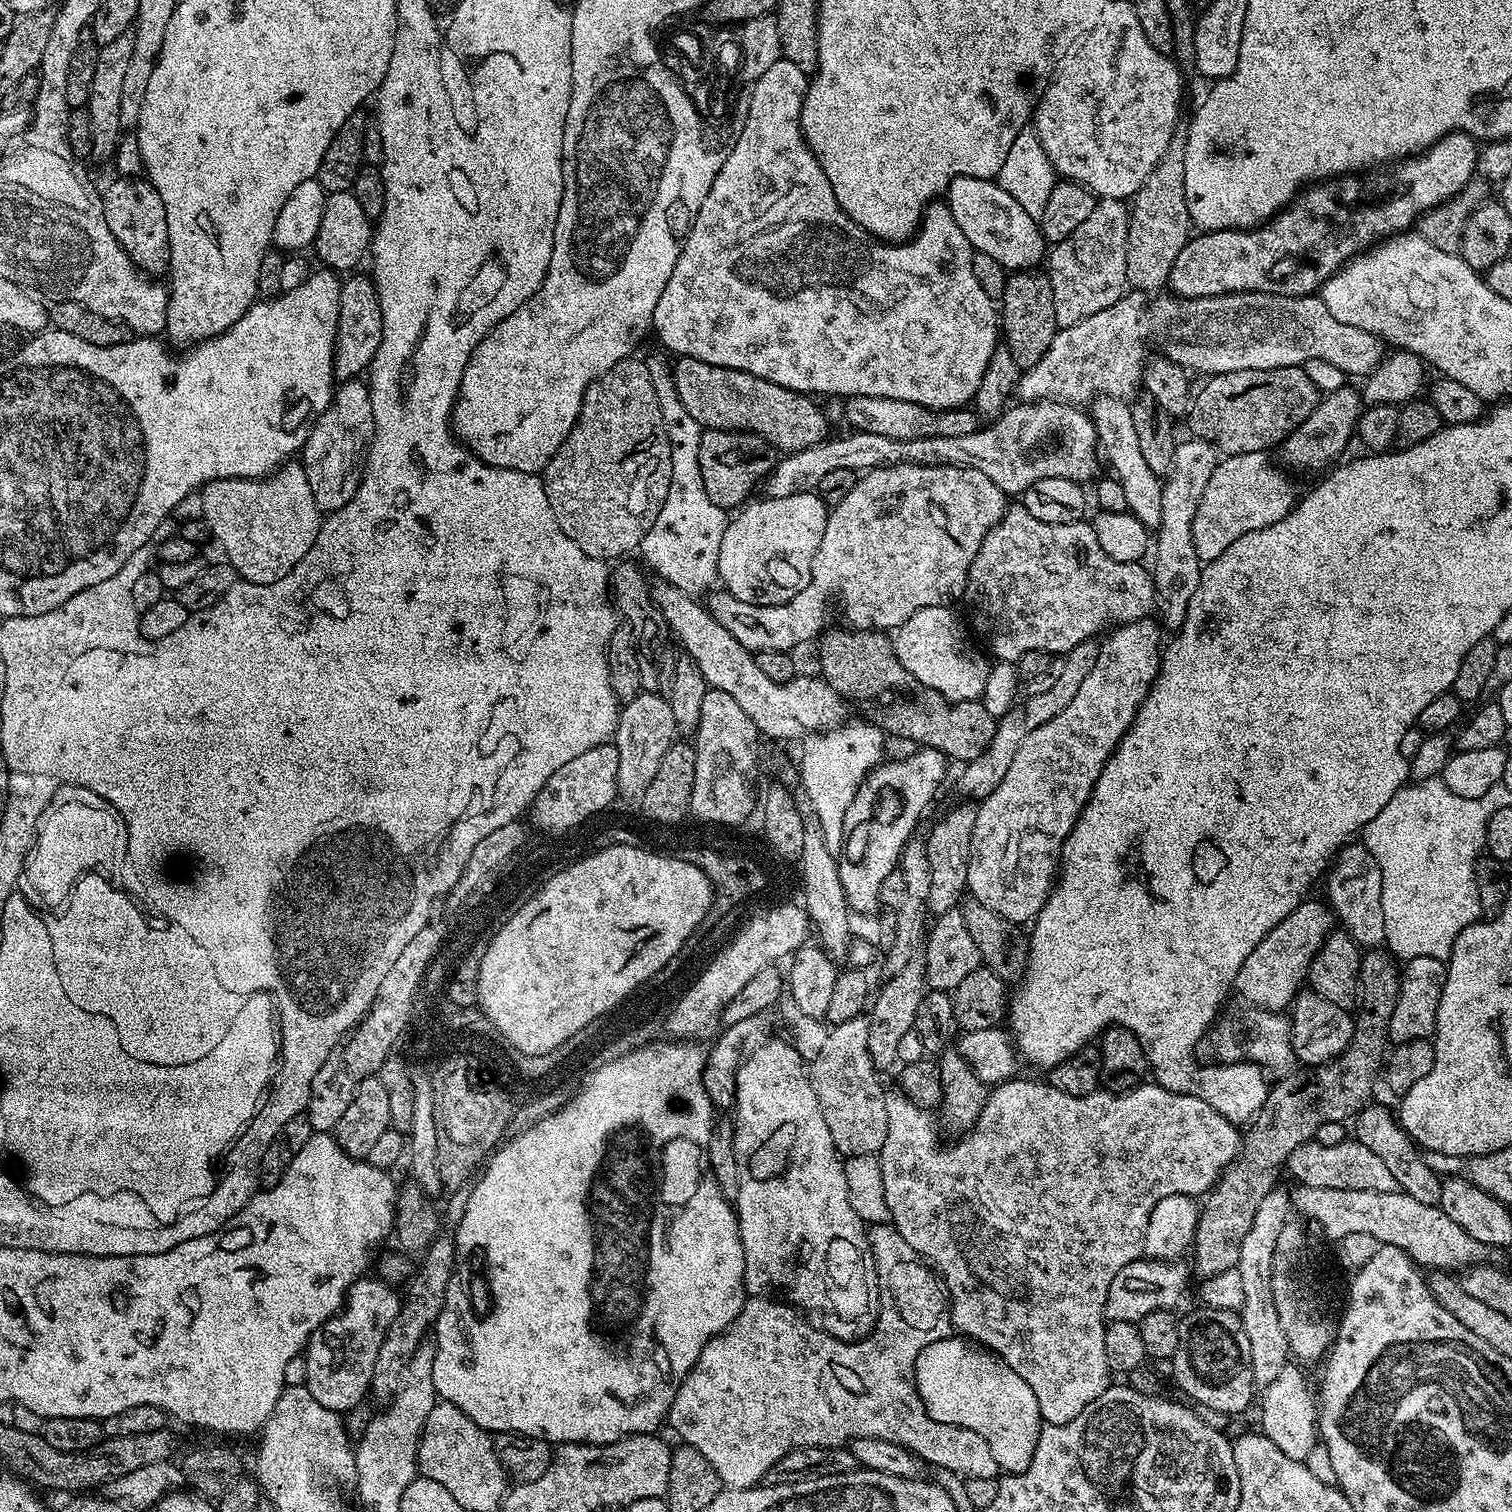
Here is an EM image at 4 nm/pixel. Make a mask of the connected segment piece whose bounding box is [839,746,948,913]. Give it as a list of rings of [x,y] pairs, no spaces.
[[[924,746],[906,758],[888,763],[885,761],[877,765],[868,773],[864,783],[856,789],[854,800],[850,802],[840,825],[840,831],[844,836],[844,860],[842,856],[839,861],[844,897],[848,899],[849,909],[853,913],[868,912],[872,907],[877,907],[882,878],[897,871],[901,850],[913,837],[913,830],[920,816],[933,800],[946,774],[946,766],[948,762],[943,753]]]

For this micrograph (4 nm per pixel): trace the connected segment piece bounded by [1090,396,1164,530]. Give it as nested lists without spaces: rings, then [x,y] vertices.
[[[1100,396],[1090,406],[1090,415],[1096,427],[1096,438],[1102,449],[1102,456],[1108,459],[1112,467],[1111,475],[1118,482],[1122,482],[1122,491],[1126,494],[1128,512],[1136,516],[1138,522],[1148,530],[1155,530],[1160,526],[1162,518],[1162,490],[1164,485],[1161,477],[1156,476],[1145,461],[1141,453],[1141,444],[1137,439],[1131,418],[1131,407],[1125,401],[1115,400],[1112,396]]]

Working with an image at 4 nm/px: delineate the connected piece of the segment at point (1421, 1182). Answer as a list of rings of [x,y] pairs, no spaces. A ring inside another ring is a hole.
[[[1372,1102],[1360,1109],[1354,1123],[1355,1139],[1359,1140],[1362,1146],[1370,1146],[1370,1150],[1374,1150],[1374,1154],[1378,1154],[1378,1158],[1382,1158],[1382,1162],[1390,1166],[1390,1174],[1394,1174],[1399,1191],[1410,1198],[1416,1198],[1418,1202],[1439,1205],[1441,1177],[1426,1166],[1417,1145],[1401,1128],[1399,1119],[1393,1113],[1391,1116],[1386,1109],[1379,1108],[1376,1102]]]

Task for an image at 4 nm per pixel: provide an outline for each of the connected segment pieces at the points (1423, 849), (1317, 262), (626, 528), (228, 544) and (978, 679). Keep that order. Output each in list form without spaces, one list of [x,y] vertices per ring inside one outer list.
[[[1440,778],[1421,780],[1399,788],[1394,794],[1394,798],[1390,798],[1390,802],[1386,802],[1386,806],[1382,806],[1382,814],[1378,814],[1378,818],[1374,818],[1364,828],[1362,843],[1364,847],[1372,851],[1372,857],[1375,858],[1382,870],[1382,918],[1384,919],[1386,948],[1397,961],[1407,962],[1414,958],[1438,958],[1447,961],[1449,954],[1452,953],[1452,947],[1458,938],[1458,934],[1462,934],[1462,930],[1466,930],[1466,926],[1475,924],[1481,919],[1482,913],[1478,902],[1478,886],[1474,882],[1474,870],[1476,869],[1477,860],[1485,851],[1486,826],[1494,807],[1493,801],[1490,801],[1491,799],[1488,798],[1481,800],[1460,798],[1453,791],[1448,790]]]
[[[1449,132],[1438,143],[1425,148],[1419,156],[1393,163],[1390,168],[1392,173],[1381,180],[1360,180],[1364,178],[1349,174],[1317,182],[1293,200],[1285,211],[1277,212],[1267,224],[1261,224],[1259,228],[1227,228],[1217,232],[1201,231],[1196,234],[1200,236],[1193,235],[1186,246],[1178,250],[1174,266],[1170,266],[1167,287],[1181,298],[1225,296],[1235,292],[1261,292],[1279,296],[1313,295],[1349,260],[1377,247],[1389,236],[1399,236],[1409,231],[1431,208],[1454,198],[1454,194],[1458,194],[1476,176],[1479,157],[1480,148],[1474,137],[1467,136],[1465,132]]]
[[[636,359],[619,360],[614,367],[606,370],[606,374],[602,374],[592,382],[584,395],[576,424],[562,442],[562,446],[558,446],[554,458],[550,458],[550,462],[544,467],[542,473],[546,498],[550,498],[550,510],[554,510],[554,518],[558,518],[558,526],[562,526],[562,534],[566,534],[566,538],[570,538],[570,542],[574,542],[578,546],[578,550],[582,550],[582,554],[590,554],[590,558],[598,558],[605,562],[619,561],[621,558],[627,557],[624,556],[627,552],[634,551],[635,553],[641,547],[643,538],[654,524],[658,512],[662,510],[670,487],[670,445],[667,441],[666,429],[662,424],[662,415],[655,397],[654,385],[650,380],[650,371],[643,359]]]
[[[300,462],[285,463],[275,474],[266,476],[262,480],[212,480],[202,489],[202,510],[204,511],[203,520],[212,531],[212,540],[220,543],[224,547],[225,554],[228,555],[225,556],[227,563],[235,566],[239,579],[248,580],[251,584],[273,584],[278,582],[278,578],[290,574],[290,570],[294,570],[294,566],[298,566],[298,562],[302,562],[302,558],[310,550],[310,546],[314,546],[322,523],[321,510],[314,502],[314,494],[310,491],[310,478],[306,478],[306,470],[303,463]]]
[[[949,605],[923,607],[917,614],[912,614],[893,635],[895,656],[915,683],[917,681],[925,689],[939,693],[945,700],[951,703],[980,700],[992,664],[970,640],[972,636],[967,625],[963,625],[950,609]]]

